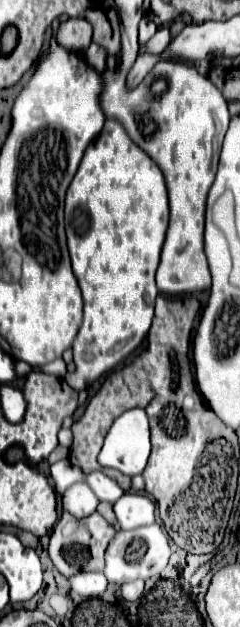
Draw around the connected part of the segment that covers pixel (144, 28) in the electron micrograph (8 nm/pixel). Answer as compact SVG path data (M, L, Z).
M146 16L143 17L139 23L139 43L148 41L153 37L157 30L158 27L154 22L149 20Z

